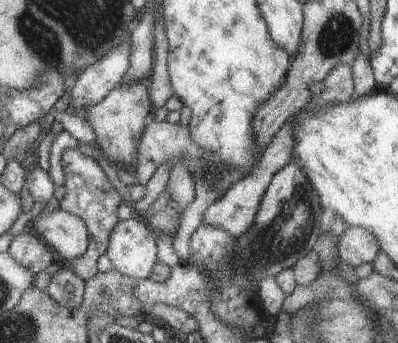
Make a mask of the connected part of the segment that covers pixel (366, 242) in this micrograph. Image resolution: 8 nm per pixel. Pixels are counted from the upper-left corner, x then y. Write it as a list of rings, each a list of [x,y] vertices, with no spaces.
[[[346,227],[337,237],[338,256],[353,269],[362,263],[371,263],[379,251],[376,239],[362,227]]]

